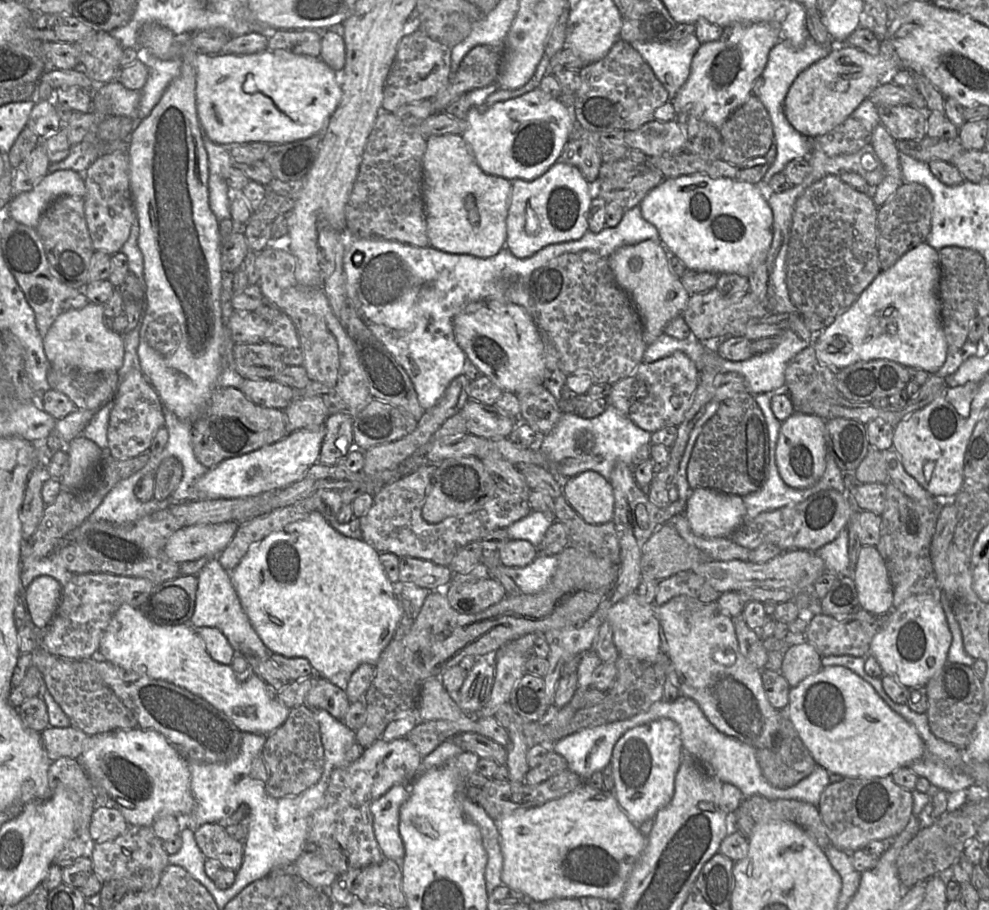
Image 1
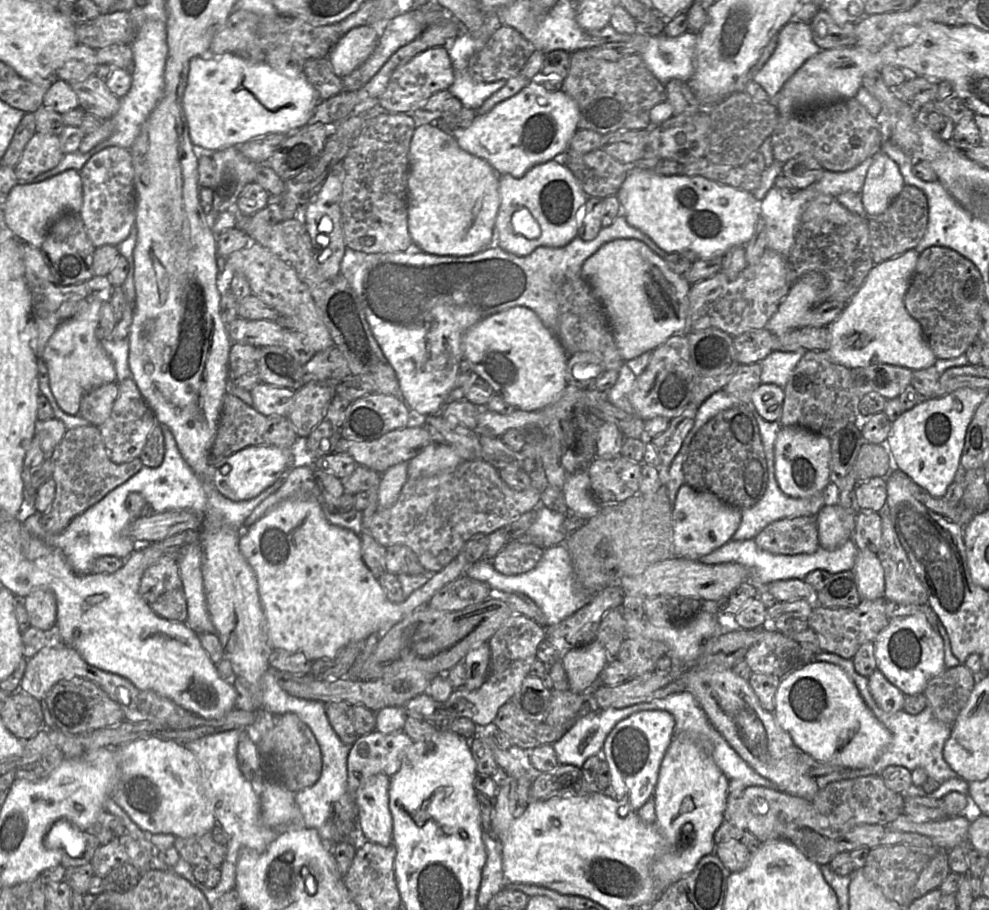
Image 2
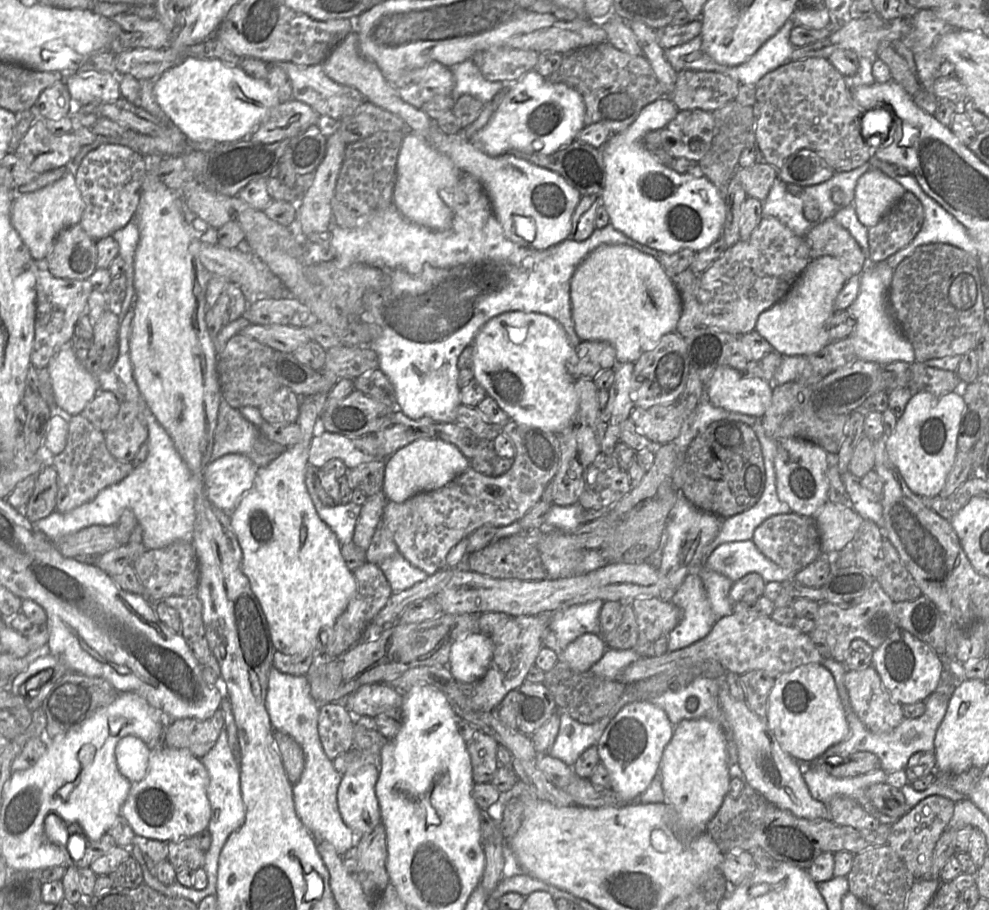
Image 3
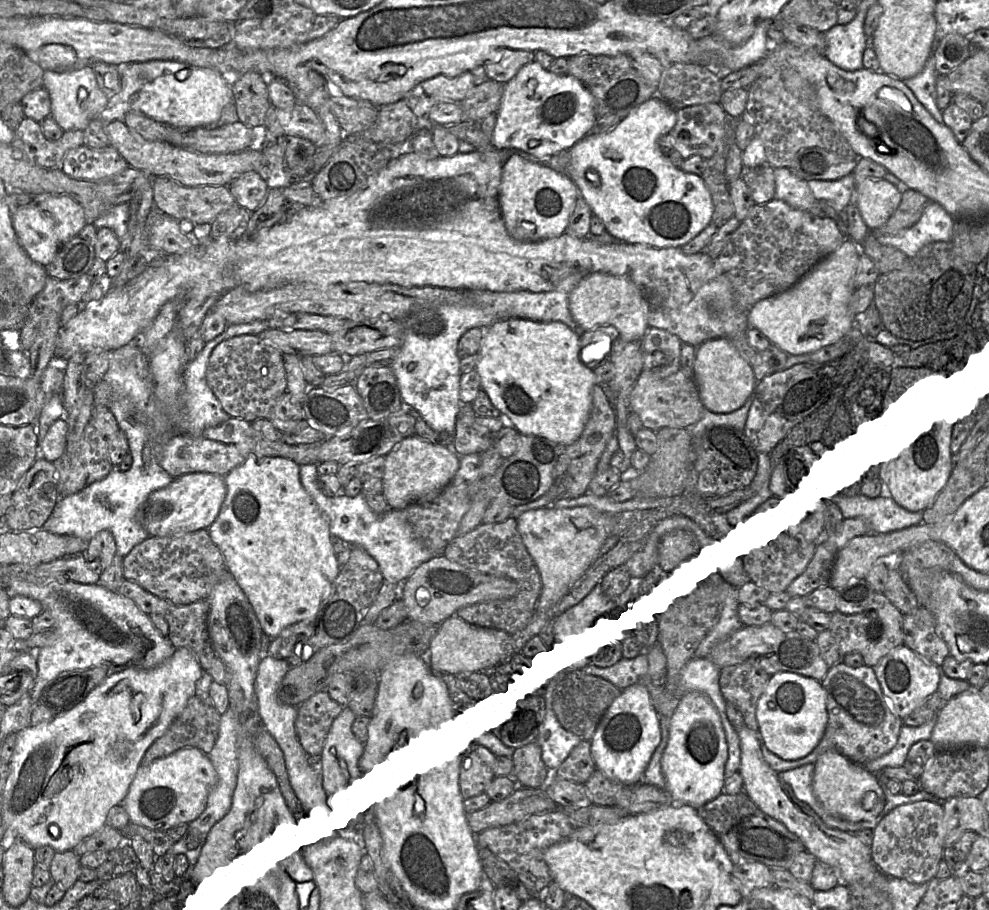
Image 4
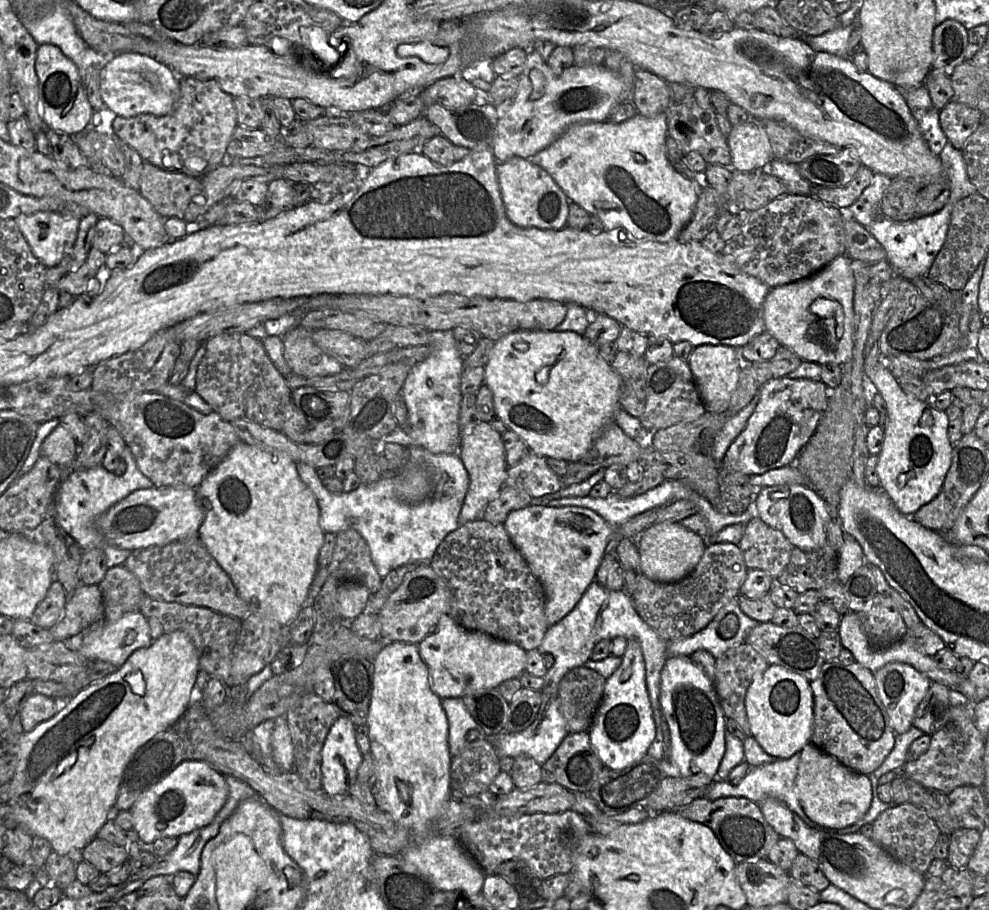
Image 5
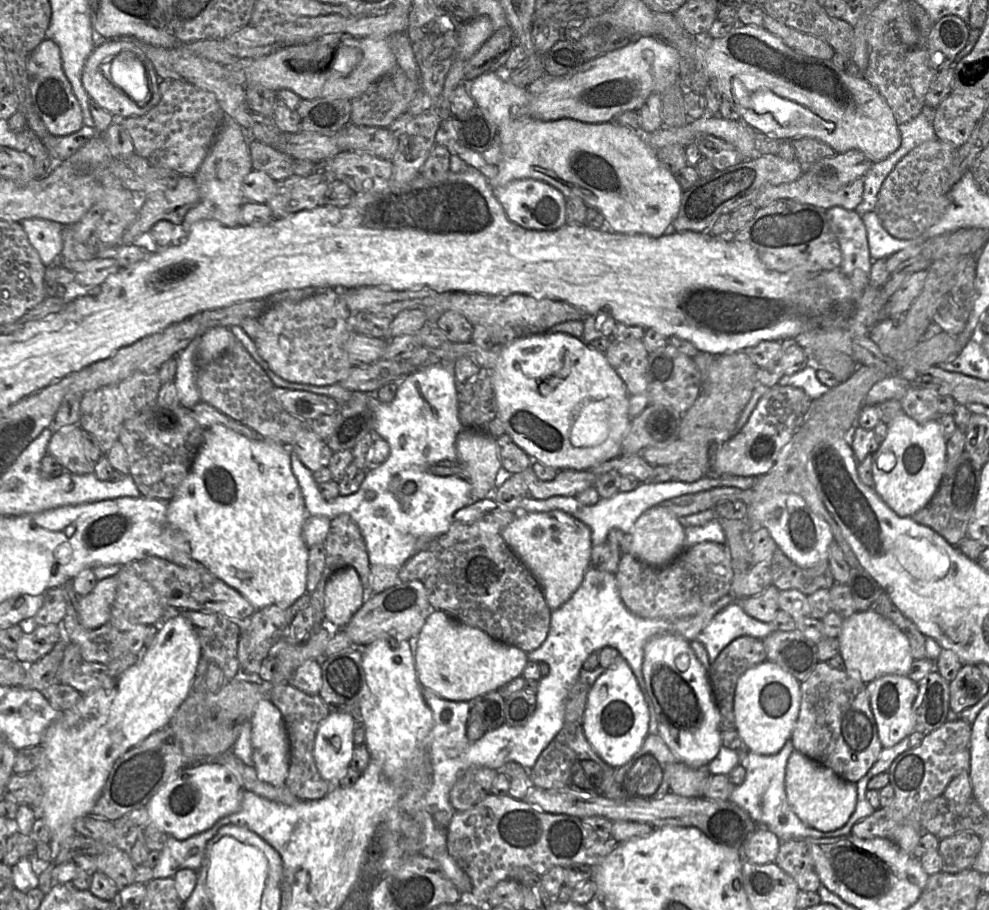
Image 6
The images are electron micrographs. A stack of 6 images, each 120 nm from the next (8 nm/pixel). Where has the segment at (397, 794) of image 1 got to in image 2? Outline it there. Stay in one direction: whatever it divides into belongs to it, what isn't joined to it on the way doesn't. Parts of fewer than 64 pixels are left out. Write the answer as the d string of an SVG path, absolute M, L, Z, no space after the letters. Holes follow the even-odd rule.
M377 774L362 784L355 795L358 818L366 841L393 845L393 822L389 809L390 777Z

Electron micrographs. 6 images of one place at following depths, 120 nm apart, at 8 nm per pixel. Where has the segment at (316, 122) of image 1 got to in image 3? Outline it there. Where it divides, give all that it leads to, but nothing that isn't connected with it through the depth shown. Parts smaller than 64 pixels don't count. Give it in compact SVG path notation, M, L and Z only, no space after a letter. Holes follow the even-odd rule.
M185 58L176 63L171 68L164 71L154 80L154 96L163 111L165 117L178 127L191 143L191 150L210 151L216 145L226 142L238 141L247 138L258 126L260 126L269 116L272 108L282 102L276 92L269 85L268 80L254 79L248 76L244 70L236 64L225 64L218 59Z

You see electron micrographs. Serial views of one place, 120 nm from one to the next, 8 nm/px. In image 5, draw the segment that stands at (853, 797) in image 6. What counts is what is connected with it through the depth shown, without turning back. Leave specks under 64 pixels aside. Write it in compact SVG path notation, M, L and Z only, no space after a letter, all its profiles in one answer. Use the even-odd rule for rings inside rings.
M812 743L799 752L795 792L805 815L814 823L828 828L846 828L859 821L872 803L872 784L868 775L843 765Z

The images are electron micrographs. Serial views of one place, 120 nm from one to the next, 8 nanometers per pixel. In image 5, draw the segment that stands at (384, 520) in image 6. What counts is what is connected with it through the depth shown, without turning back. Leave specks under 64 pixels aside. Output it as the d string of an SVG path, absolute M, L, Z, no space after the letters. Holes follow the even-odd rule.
M452 329L444 330L444 331L429 331L429 342L428 342L427 346L430 349L430 355L424 361L418 362L418 363L412 365L410 372L402 386L401 395L406 404L408 416L409 416L409 422L411 425L411 431L409 434L407 434L410 443L409 443L409 445L403 446L403 447L409 449L409 457L413 461L421 463L421 464L429 467L433 471L433 474L434 474L435 486L434 486L432 495L428 499L426 499L425 501L423 501L421 503L417 503L417 504L407 504L407 503L400 501L396 496L393 477L389 477L389 478L382 477L374 484L360 484L360 486L356 490L354 490L353 492L350 492L350 493L344 493L344 492L330 493L323 487L322 481L317 476L316 468L314 468L310 465L307 465L305 463L296 463L296 468L297 468L297 472L298 472L300 479L312 491L312 493L314 494L314 496L317 500L317 503L318 503L318 506L320 509L319 524L320 524L320 527L323 530L323 532L337 534L346 529L356 530L366 541L366 543L369 547L369 550L370 550L372 562L373 562L378 574L382 578L386 577L391 571L393 571L401 566L404 566L404 565L409 565L409 564L410 565L418 565L418 564L429 564L430 563L436 550L438 549L439 545L443 542L443 540L446 538L446 536L449 535L451 532L455 531L460 526L459 525L459 515L460 515L460 512L461 512L461 509L462 509L462 506L463 506L463 503L464 503L467 491L468 491L468 487L469 487L468 472L467 472L462 460L460 459L460 457L458 455L459 443L460 443L460 437L461 437L461 430L460 430L460 426L459 426L459 416L460 416L461 400L463 397L463 395L461 393L461 389L460 389L460 381L461 381L461 373L464 368L464 358L465 357L463 357L461 355L460 351L457 348Z

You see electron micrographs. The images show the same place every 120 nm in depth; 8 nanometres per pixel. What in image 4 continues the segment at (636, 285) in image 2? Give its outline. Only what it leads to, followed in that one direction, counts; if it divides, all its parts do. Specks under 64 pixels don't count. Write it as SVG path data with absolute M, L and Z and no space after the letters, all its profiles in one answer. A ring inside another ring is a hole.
M604 272L585 275L570 293L569 310L574 321L584 331L600 325L612 325L624 341L641 341L649 329L649 303L640 289L623 276Z

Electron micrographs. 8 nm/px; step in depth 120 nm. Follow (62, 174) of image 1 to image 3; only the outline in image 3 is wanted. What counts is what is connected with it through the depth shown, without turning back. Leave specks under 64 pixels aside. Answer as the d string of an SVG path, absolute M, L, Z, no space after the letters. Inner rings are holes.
M68 171L57 181L39 190L16 193L11 209L11 221L33 259L46 259L59 233L79 223L84 209L85 203L77 187L75 175Z

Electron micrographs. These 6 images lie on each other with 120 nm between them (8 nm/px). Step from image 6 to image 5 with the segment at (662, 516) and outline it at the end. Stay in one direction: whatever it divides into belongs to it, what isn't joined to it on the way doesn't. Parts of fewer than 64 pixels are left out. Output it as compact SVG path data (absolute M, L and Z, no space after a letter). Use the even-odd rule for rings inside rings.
M680 522L654 523L639 536L631 538L637 546L642 573L662 583L678 582L690 574L699 563L706 545L705 539L684 527Z

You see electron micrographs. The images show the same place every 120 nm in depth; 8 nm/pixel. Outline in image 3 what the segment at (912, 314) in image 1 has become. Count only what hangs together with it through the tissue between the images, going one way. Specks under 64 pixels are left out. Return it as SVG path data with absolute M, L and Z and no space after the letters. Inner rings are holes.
M885 261L868 263L861 273L859 293L847 309L855 320L855 327L848 336L854 346L858 359L885 365L895 361L915 362L912 344L902 334L889 310L887 293L894 268Z

